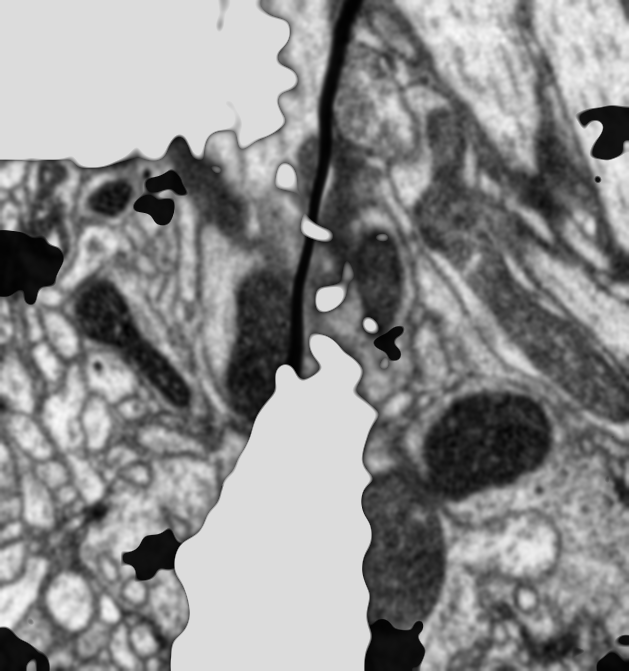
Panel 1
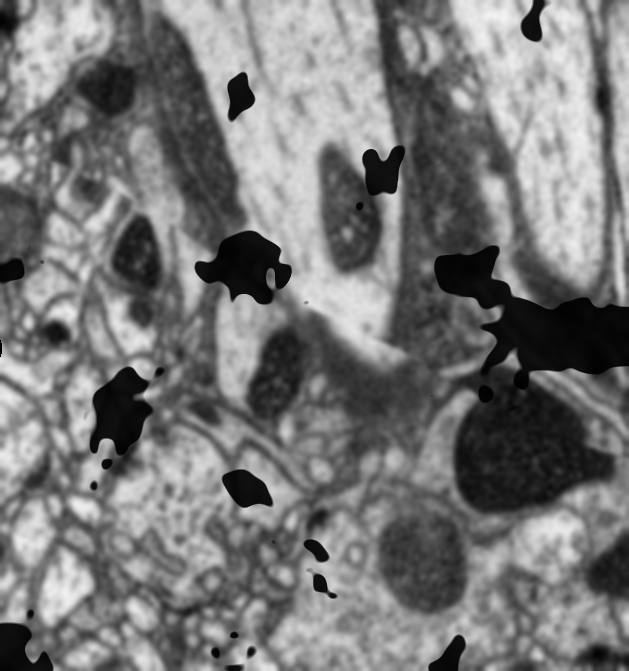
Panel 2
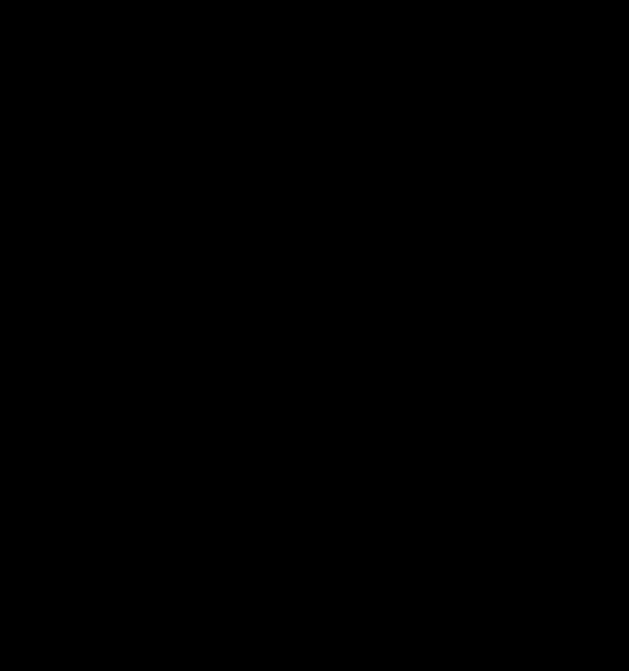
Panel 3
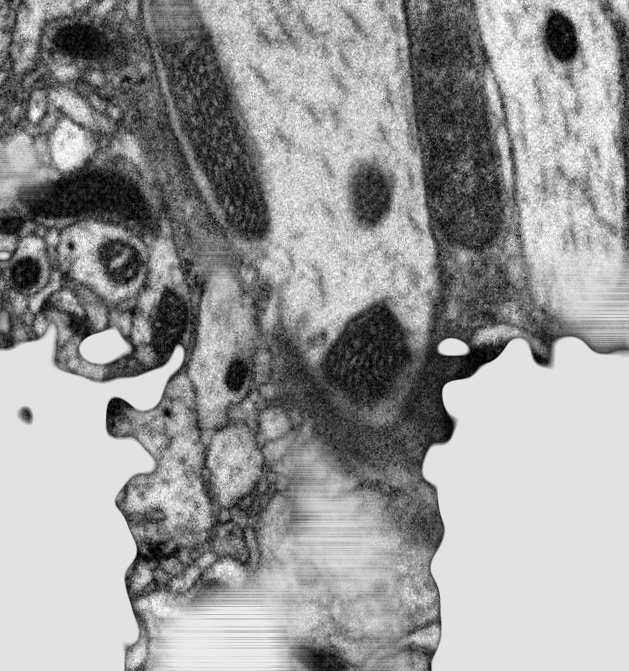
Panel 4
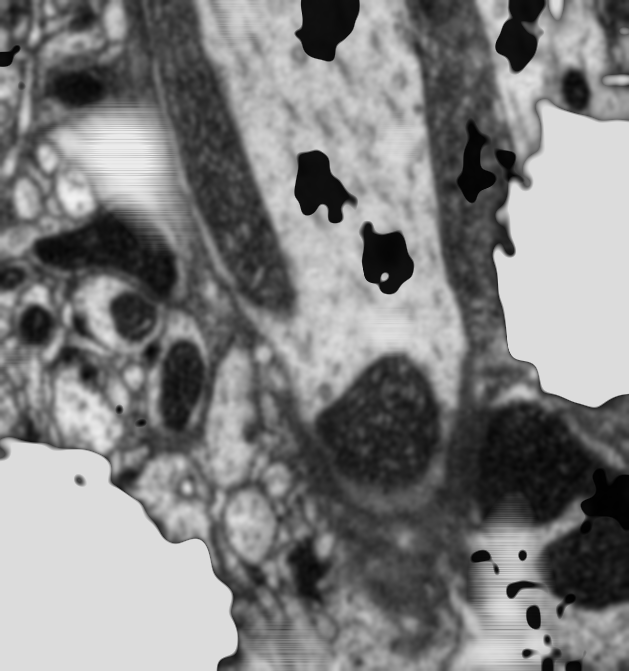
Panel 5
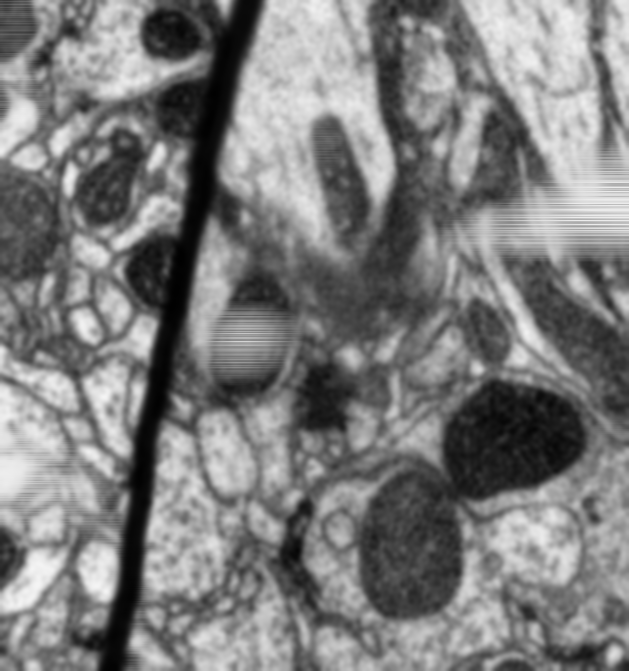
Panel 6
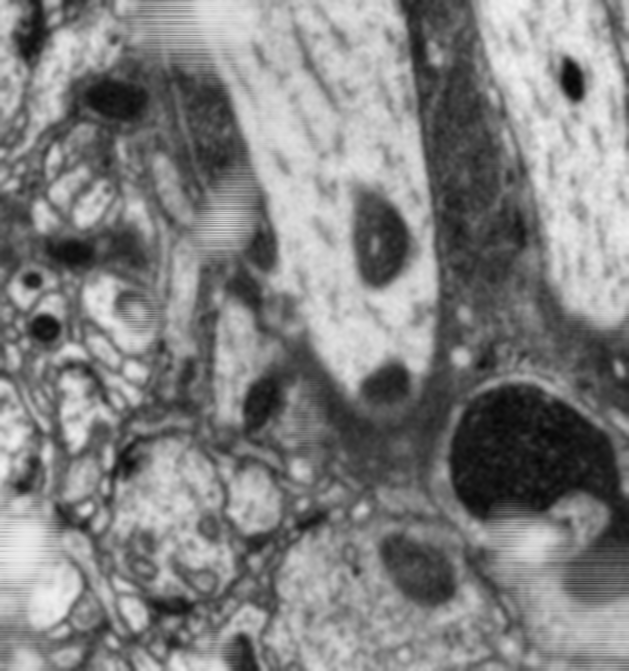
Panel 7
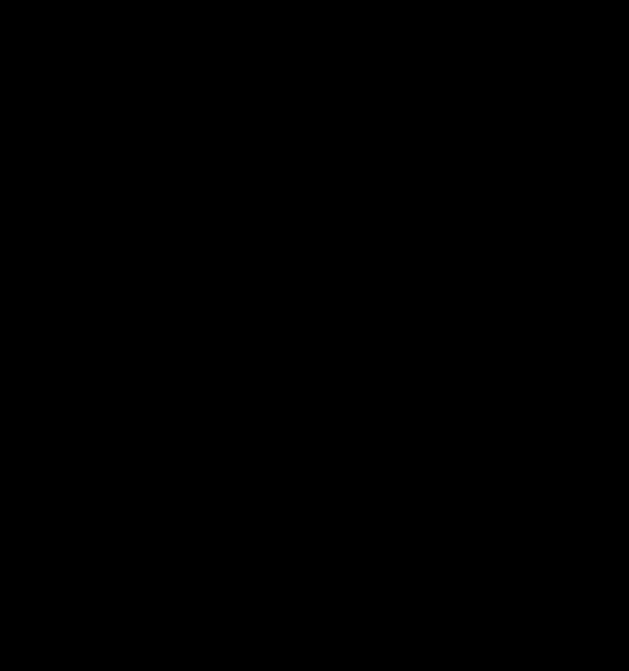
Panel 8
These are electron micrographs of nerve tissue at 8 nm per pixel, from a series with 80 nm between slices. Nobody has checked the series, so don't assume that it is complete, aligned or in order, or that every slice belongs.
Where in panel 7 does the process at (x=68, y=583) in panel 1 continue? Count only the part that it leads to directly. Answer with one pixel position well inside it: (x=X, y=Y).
(x=60, y=582)

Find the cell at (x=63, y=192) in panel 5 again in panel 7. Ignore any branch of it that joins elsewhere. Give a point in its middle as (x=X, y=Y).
(x=90, y=207)

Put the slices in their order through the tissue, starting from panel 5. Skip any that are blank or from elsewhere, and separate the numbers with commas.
5, 4, 7, 2, 6, 1

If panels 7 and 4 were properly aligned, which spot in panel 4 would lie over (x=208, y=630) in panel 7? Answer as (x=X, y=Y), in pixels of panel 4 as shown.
(x=190, y=578)

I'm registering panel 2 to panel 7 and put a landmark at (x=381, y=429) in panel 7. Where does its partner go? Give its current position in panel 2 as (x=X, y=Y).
(x=386, y=429)

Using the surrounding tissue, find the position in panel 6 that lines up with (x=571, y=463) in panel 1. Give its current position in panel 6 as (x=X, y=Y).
(x=595, y=463)

